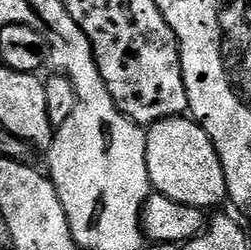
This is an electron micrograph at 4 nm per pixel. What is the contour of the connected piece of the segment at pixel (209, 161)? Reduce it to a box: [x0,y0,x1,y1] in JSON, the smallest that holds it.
[146,116,227,211]

